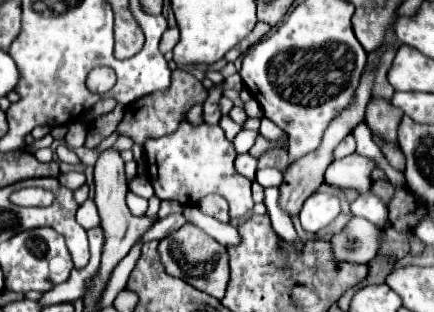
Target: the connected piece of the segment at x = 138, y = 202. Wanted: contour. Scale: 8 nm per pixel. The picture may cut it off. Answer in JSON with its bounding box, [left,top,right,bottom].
[126,192,148,216]

